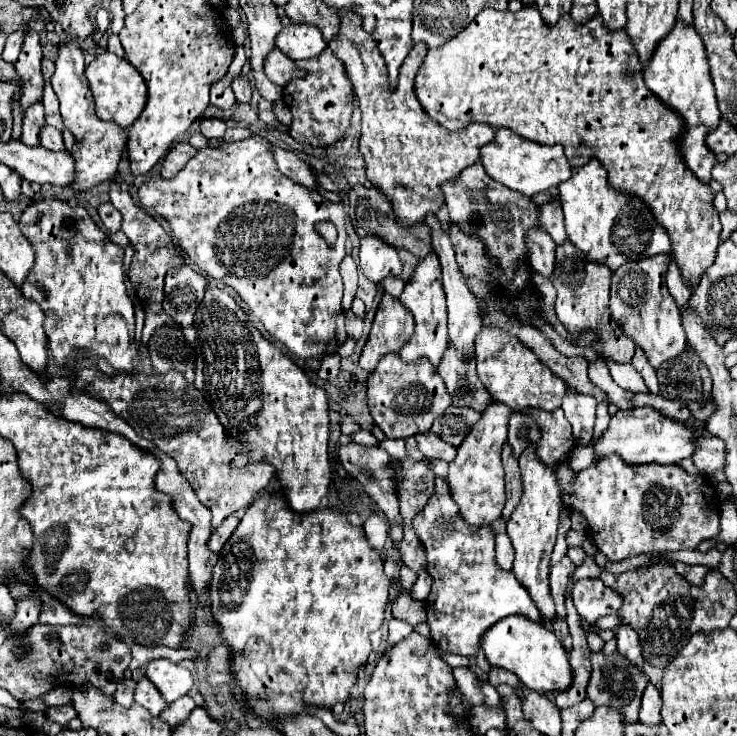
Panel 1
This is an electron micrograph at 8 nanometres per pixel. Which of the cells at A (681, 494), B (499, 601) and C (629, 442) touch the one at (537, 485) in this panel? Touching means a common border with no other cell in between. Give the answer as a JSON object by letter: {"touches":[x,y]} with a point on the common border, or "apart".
{"A":{"touches":[561,500]},"B":{"touches":[528,594]},"C":"apart"}

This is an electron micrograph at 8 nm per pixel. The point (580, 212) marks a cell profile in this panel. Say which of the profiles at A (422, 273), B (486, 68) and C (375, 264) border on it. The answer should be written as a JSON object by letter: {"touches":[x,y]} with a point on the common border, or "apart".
{"A":"apart","B":{"touches":[630,193]},"C":"apart"}

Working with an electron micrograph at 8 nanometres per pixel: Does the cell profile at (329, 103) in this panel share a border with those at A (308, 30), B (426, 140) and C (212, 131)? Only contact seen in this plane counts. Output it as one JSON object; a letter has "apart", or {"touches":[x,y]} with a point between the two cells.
{"A":{"touches":[312,57]},"B":{"touches":[344,69]},"C":"apart"}

